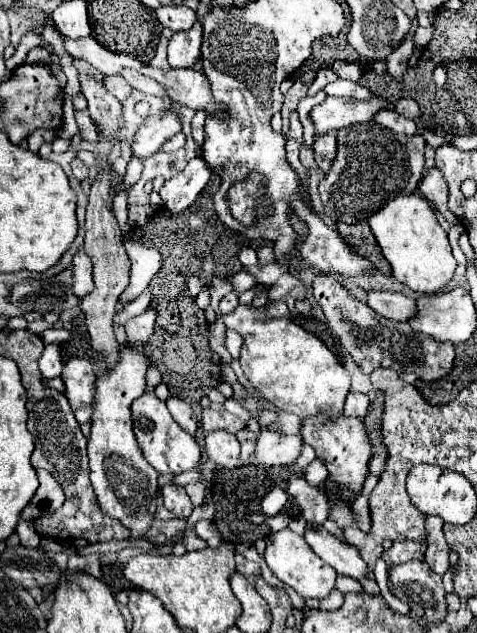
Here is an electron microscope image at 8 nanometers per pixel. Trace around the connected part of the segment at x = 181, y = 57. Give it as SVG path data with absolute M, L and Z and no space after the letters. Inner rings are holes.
M195 23L195 27L189 31L175 33L169 39L169 65L193 67L201 59L201 37L203 37L201 23Z

